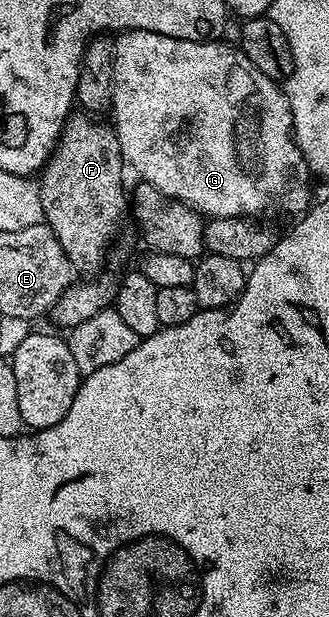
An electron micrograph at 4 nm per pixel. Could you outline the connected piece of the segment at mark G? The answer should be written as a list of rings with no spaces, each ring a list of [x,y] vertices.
[[[131,28],[125,32],[117,33],[114,40],[114,107],[112,109],[112,127],[118,136],[122,159],[139,172],[145,183],[156,186],[162,196],[169,196],[172,200],[184,202],[190,208],[201,212],[203,217],[236,218],[237,216],[261,217],[261,212],[269,208],[283,208],[290,218],[305,213],[311,207],[310,180],[312,173],[306,165],[306,159],[294,141],[294,116],[290,113],[290,101],[280,87],[279,81],[268,78],[268,74],[260,74],[252,62],[248,62],[246,55],[237,47],[227,42],[188,42],[180,38],[172,38],[164,34],[156,34],[148,30]]]

